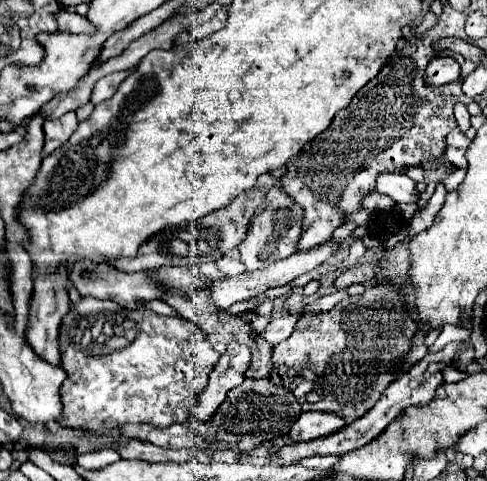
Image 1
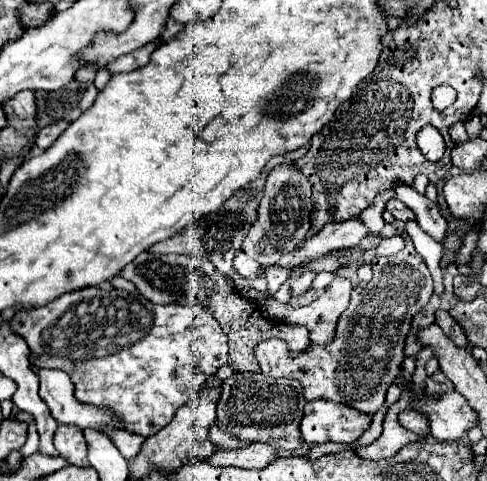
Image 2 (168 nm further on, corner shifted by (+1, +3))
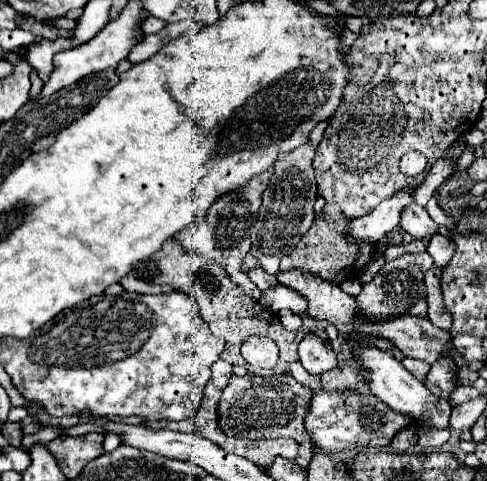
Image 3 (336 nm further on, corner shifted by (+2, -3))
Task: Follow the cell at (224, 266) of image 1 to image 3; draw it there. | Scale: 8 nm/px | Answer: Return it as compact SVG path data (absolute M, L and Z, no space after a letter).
M253 268L253 270L249 272L249 278L251 278L251 282L253 282L261 292L267 292L269 288L273 288L273 286L279 284L277 278L275 278L273 274L265 272L263 268Z

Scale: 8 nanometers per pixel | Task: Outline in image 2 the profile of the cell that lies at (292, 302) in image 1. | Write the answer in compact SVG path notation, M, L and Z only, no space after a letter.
M306 272L306 274L298 276L298 278L294 278L294 280L290 282L290 286L292 286L292 294L294 294L294 296L302 296L302 294L310 288L312 278L314 278L312 272Z

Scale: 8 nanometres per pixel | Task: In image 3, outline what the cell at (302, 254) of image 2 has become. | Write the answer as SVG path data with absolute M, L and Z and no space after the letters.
M405 186L391 198L383 200L375 210L361 218L353 218L349 224L349 234L353 238L365 238L369 242L379 242L385 234L393 232L399 224L403 210L413 202L415 186Z

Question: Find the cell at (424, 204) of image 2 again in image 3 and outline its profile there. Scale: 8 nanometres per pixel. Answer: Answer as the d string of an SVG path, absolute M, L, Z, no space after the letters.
M433 234L431 242L427 246L427 252L435 260L437 268L447 268L449 262L451 262L451 258L453 258L453 254L455 254L455 242L449 240L443 234Z

